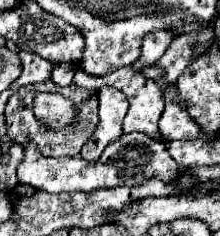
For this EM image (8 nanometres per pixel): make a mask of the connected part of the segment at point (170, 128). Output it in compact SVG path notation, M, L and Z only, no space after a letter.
M176 84L170 86L168 90L164 90L164 112L162 118L158 122L158 130L162 134L164 140L192 140L200 136L200 128L196 126L196 122L192 122L192 118L188 118L188 112L178 106L174 102L178 94Z

